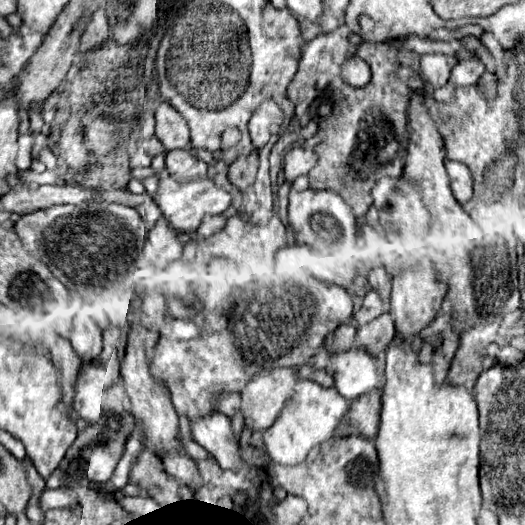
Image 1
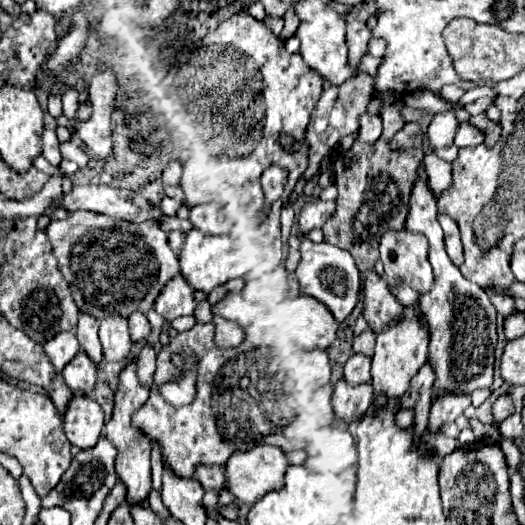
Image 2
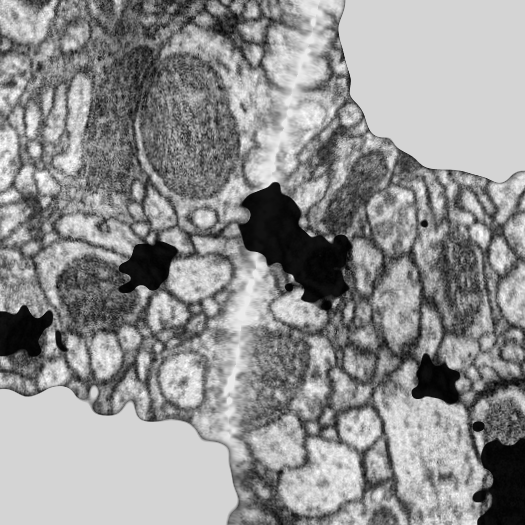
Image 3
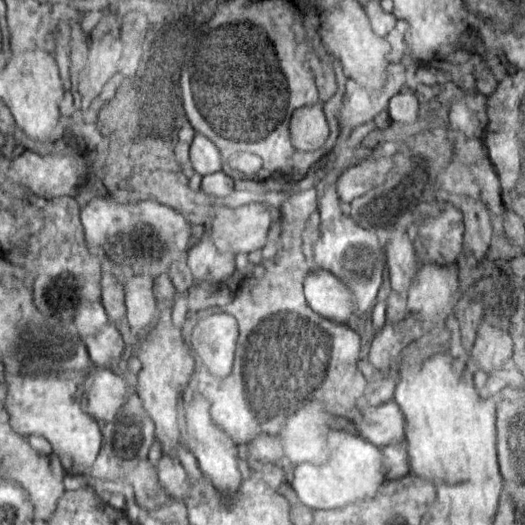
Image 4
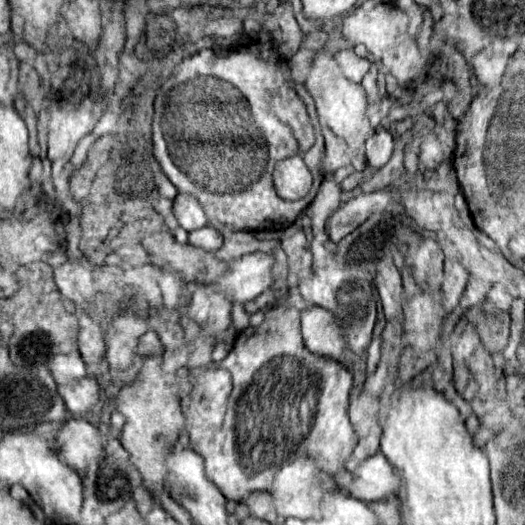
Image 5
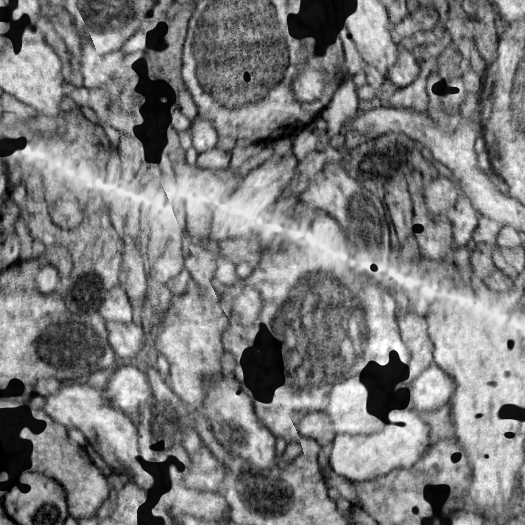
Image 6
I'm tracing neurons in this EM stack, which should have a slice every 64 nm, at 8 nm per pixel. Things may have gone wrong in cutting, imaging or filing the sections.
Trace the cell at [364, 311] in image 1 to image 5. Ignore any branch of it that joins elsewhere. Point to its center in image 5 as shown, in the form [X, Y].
[409, 365]

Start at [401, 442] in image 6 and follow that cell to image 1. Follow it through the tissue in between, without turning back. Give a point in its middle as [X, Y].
[309, 417]

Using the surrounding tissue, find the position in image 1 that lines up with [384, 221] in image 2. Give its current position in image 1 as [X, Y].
[380, 165]

